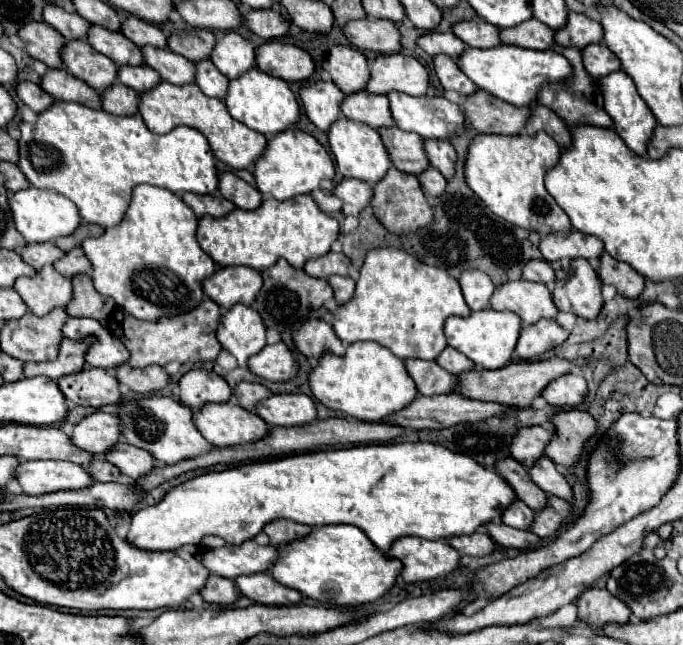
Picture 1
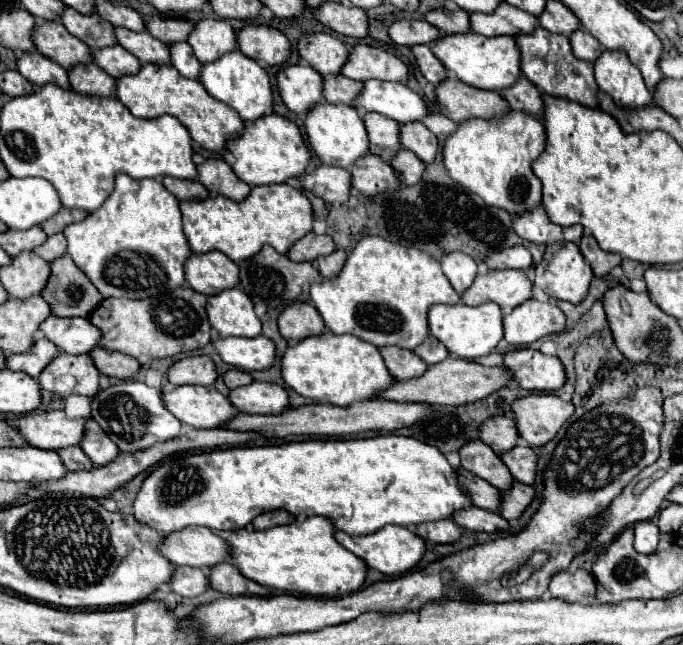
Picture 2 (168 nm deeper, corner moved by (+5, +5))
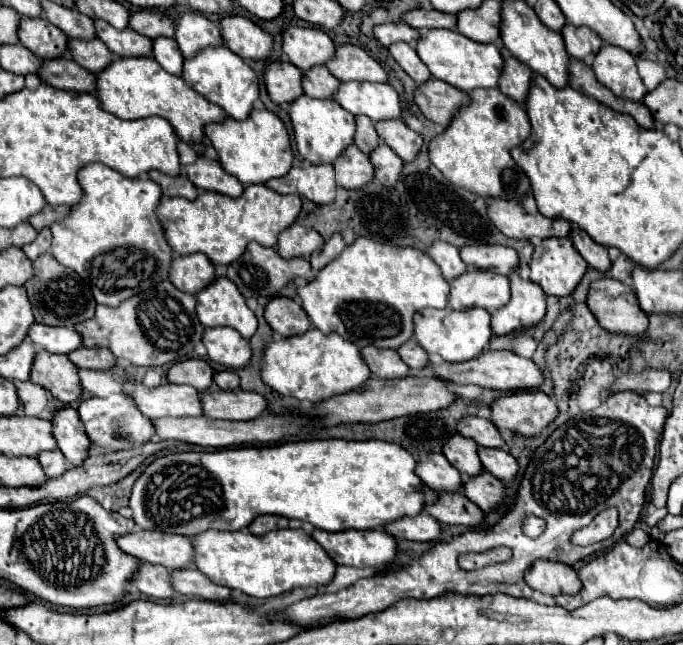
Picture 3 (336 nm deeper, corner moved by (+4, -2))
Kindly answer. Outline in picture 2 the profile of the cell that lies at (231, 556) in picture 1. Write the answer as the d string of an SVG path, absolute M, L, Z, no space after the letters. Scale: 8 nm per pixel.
M190 527L164 535L158 551L172 565L190 565L190 567L210 567L222 561L228 561L224 541L218 539L206 527Z

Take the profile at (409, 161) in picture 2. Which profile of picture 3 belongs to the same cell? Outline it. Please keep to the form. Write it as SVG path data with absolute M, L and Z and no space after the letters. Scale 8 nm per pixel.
M381 144L375 152L369 154L373 166L375 166L375 178L385 184L385 186L395 186L399 182L399 170L403 168L403 160L399 160L399 156L395 156L395 152L391 148L387 148L387 144Z

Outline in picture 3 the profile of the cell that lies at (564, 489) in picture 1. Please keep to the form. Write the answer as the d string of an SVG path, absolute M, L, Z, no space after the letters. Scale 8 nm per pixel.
M479 448L479 458L485 466L485 470L489 470L493 476L497 476L499 480L511 482L515 480L517 472L519 472L519 462L517 458L513 458L507 450L495 450L495 448Z

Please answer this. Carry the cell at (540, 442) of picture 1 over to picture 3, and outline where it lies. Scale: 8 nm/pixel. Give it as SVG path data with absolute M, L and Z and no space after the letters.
M467 416L463 422L459 422L457 430L459 430L459 434L475 440L479 446L485 446L485 448L501 448L501 446L505 446L497 426L487 418Z

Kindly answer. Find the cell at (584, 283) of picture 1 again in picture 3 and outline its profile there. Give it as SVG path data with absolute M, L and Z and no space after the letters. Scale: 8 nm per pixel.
M547 238L531 258L531 282L539 284L547 296L569 296L587 268L571 238Z

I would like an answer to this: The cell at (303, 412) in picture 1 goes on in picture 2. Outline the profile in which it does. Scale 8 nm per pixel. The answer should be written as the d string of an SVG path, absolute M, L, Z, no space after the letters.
M254 381L250 385L232 389L228 401L240 413L258 413L258 415L274 415L288 407L288 393L284 387L274 383Z

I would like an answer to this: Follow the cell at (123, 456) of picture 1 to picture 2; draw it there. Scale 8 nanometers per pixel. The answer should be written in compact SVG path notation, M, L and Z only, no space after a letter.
M86 419L84 423L80 449L94 465L106 465L120 453L120 449L106 437L106 433L102 433L100 425L94 419Z

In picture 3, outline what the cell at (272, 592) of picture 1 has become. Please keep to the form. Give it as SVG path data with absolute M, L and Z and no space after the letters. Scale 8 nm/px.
M185 568L179 572L171 572L171 582L179 594L189 596L189 598L225 602L233 594L231 588L211 584L211 580L207 580L207 576L203 576L203 572L199 572L197 568Z

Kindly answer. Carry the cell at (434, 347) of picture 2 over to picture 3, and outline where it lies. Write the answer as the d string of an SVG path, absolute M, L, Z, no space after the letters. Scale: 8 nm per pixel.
M415 340L405 342L399 350L399 356L403 358L403 362L411 368L411 370L423 370L429 364L429 356L427 352L423 352L423 348L419 348L419 344L415 344Z

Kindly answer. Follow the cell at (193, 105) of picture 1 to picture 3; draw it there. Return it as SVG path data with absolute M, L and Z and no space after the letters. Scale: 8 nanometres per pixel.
M117 58L111 68L97 74L97 96L107 112L123 120L139 120L149 116L165 118L175 128L177 136L189 144L201 144L205 138L205 126L219 124L227 118L223 108L195 94L179 76L165 72L151 58Z

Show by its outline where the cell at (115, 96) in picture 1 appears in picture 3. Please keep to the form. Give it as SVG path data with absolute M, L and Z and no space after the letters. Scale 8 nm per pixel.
M71 56L45 60L43 68L39 70L39 76L43 78L43 82L61 90L87 92L87 94L97 92L97 76L81 68Z

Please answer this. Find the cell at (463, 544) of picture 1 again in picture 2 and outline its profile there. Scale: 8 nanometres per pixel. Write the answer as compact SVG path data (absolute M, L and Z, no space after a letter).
M440 519L430 523L420 523L414 527L414 531L424 539L432 543L452 543L460 537L460 527L452 519Z

